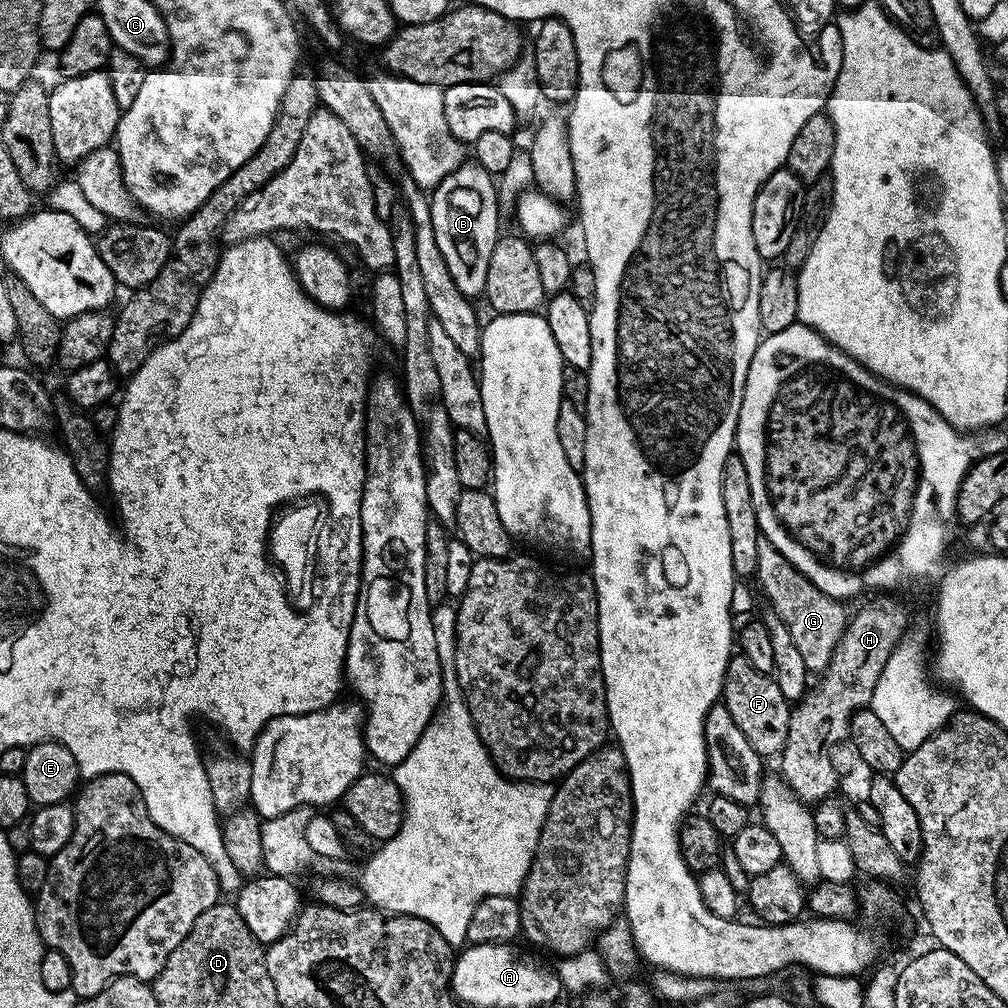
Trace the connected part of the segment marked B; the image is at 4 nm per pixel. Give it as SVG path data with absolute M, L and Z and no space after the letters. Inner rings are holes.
M475 162L465 163L463 168L450 174L430 194L434 242L446 258L446 266L454 284L469 298L484 296L486 274L490 270L490 254L502 235L502 215L497 196L497 181Z

